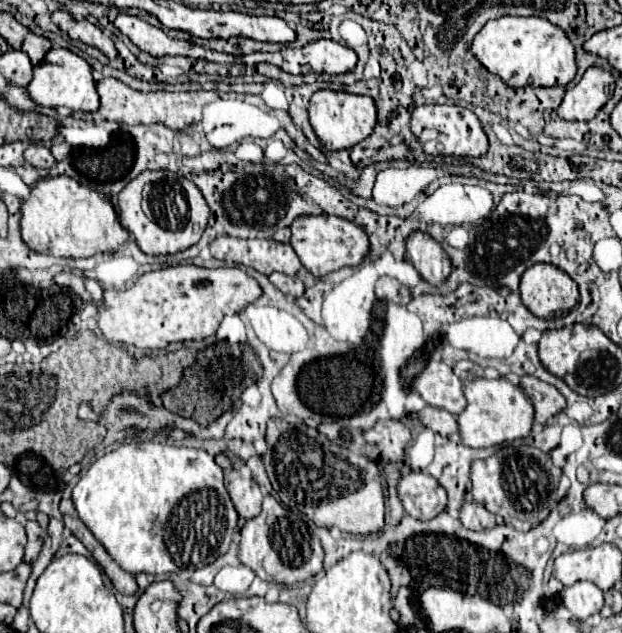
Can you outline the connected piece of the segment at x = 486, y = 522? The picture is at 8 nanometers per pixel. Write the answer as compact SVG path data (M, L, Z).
M465 501L461 507L461 523L467 529L479 531L479 529L487 529L495 525L495 515L489 513L481 503L469 503Z

